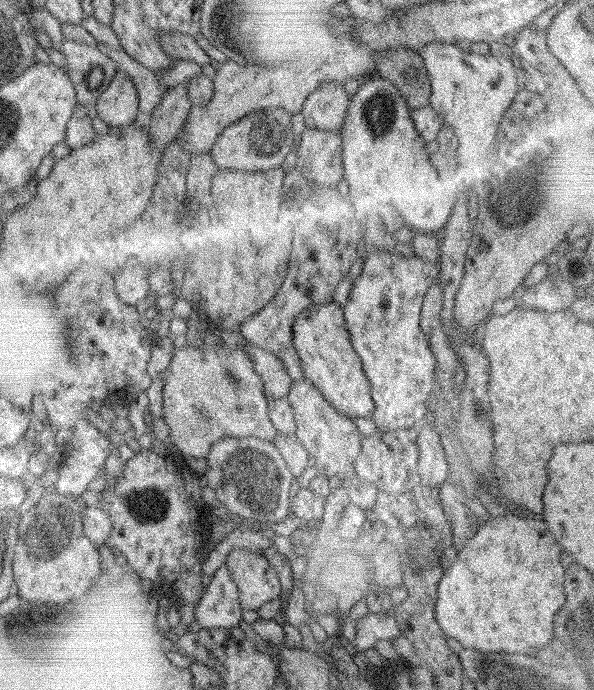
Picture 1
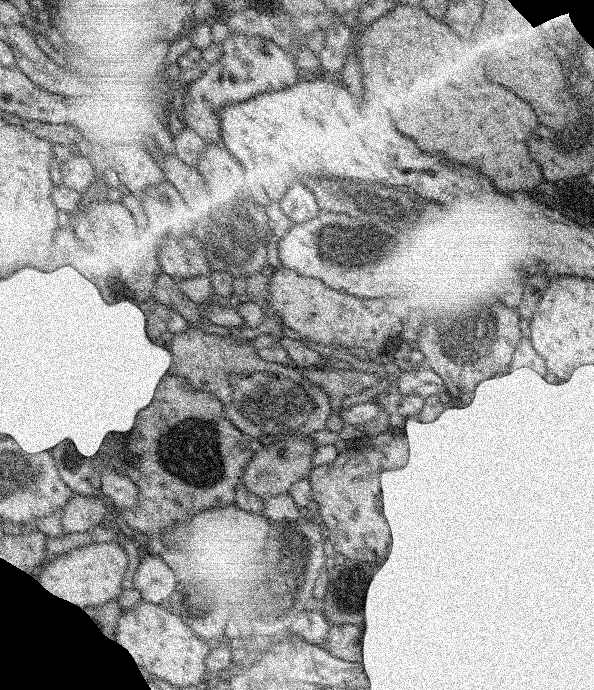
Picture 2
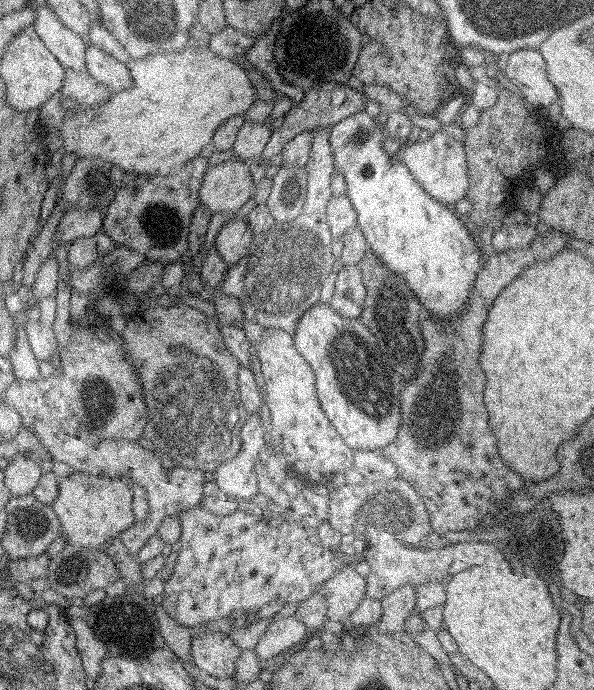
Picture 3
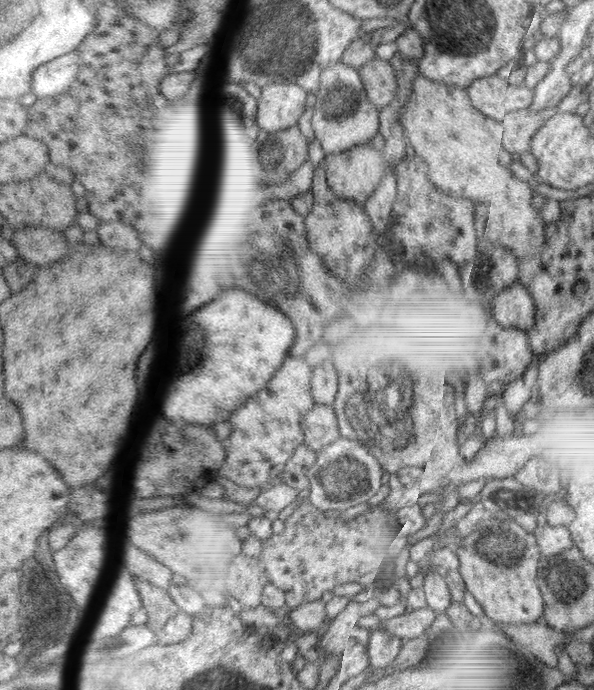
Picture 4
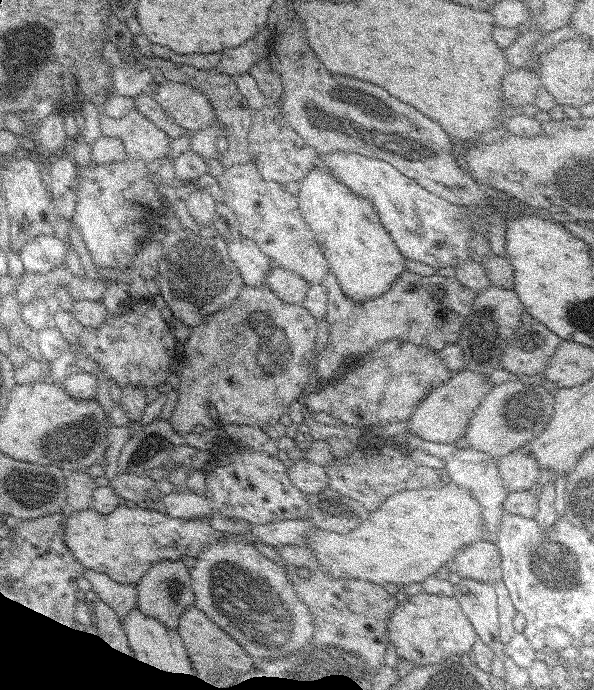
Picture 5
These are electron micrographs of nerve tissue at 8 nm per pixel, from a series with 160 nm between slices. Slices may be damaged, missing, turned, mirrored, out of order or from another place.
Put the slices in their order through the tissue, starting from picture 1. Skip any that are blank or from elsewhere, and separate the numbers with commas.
1, 5, 4, 3, 2

